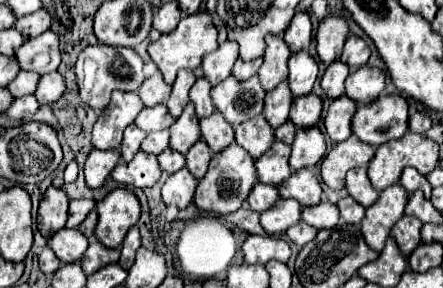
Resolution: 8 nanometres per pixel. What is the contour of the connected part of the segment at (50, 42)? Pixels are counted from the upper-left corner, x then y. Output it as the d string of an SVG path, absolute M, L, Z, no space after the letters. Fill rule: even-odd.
M46 30L36 38L28 38L18 50L16 60L22 70L32 70L38 74L48 74L60 66L60 38L56 32Z

